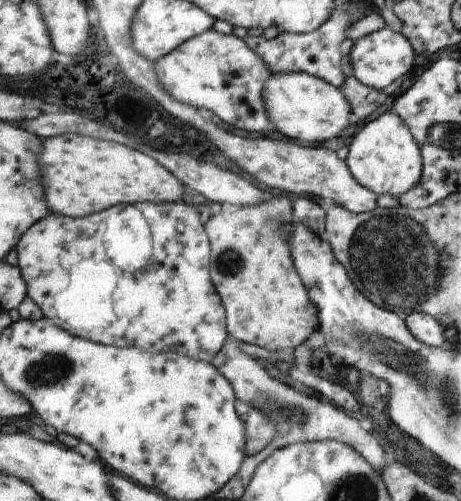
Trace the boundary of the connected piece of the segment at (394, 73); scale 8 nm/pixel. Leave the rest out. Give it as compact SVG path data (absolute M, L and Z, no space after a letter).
M380 29L352 42L350 60L353 75L366 86L382 91L388 84L398 80L410 70L414 62L413 45L403 34L394 34L390 29Z

